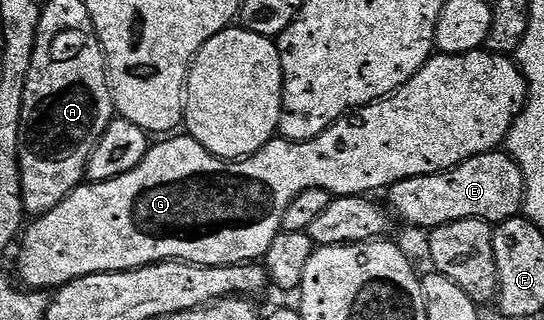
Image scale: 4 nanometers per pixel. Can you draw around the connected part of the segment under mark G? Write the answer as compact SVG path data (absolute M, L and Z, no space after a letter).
M487 50L467 52L457 56L436 54L425 62L422 70L418 70L418 74L414 74L414 78L407 80L392 95L385 96L383 100L375 100L373 104L366 104L362 108L357 108L341 116L325 132L309 140L274 138L253 156L245 156L243 160L219 160L216 156L210 155L194 137L187 134L176 134L171 138L161 139L164 140L161 144L153 143L149 147L146 158L142 158L142 162L138 162L138 166L134 166L134 170L130 170L130 174L122 174L110 182L101 184L81 183L80 187L75 188L66 199L58 202L58 206L54 206L54 210L35 217L23 229L22 239L18 244L20 257L16 260L16 268L20 271L19 283L29 290L55 290L61 288L69 280L77 280L95 272L129 272L135 268L144 268L148 264L161 264L164 260L182 260L185 264L201 264L204 268L259 261L266 254L266 250L270 250L270 242L274 242L276 235L282 231L282 214L286 214L286 206L290 206L290 202L294 202L294 198L298 198L298 194L302 194L302 190L321 188L331 192L333 197L364 196L365 194L376 194L372 192L378 191L379 188L387 190L399 180L415 176L429 176L435 172L446 172L449 168L458 166L478 154L497 151L507 141L512 123L520 116L527 100L528 83L524 81L520 65L512 56L499 56L497 52Z

